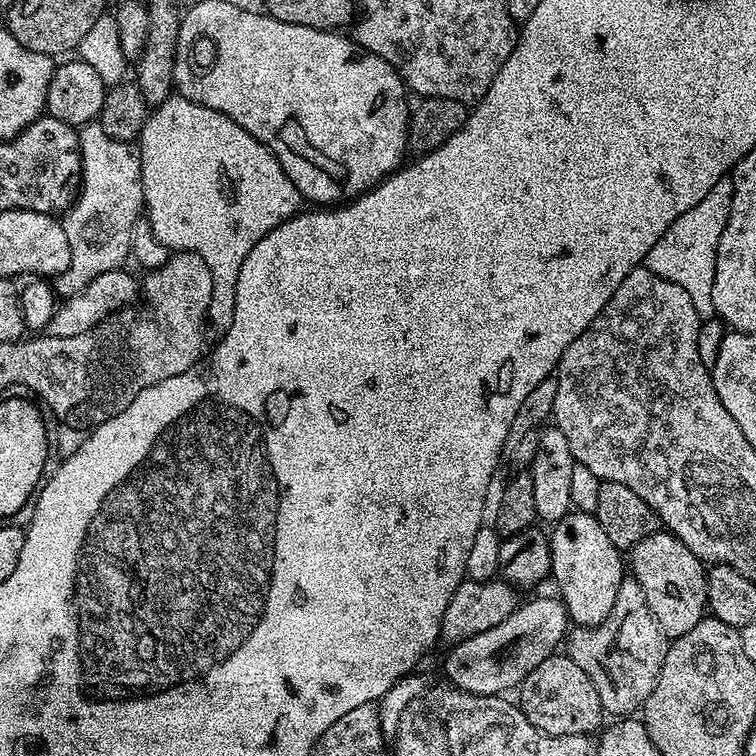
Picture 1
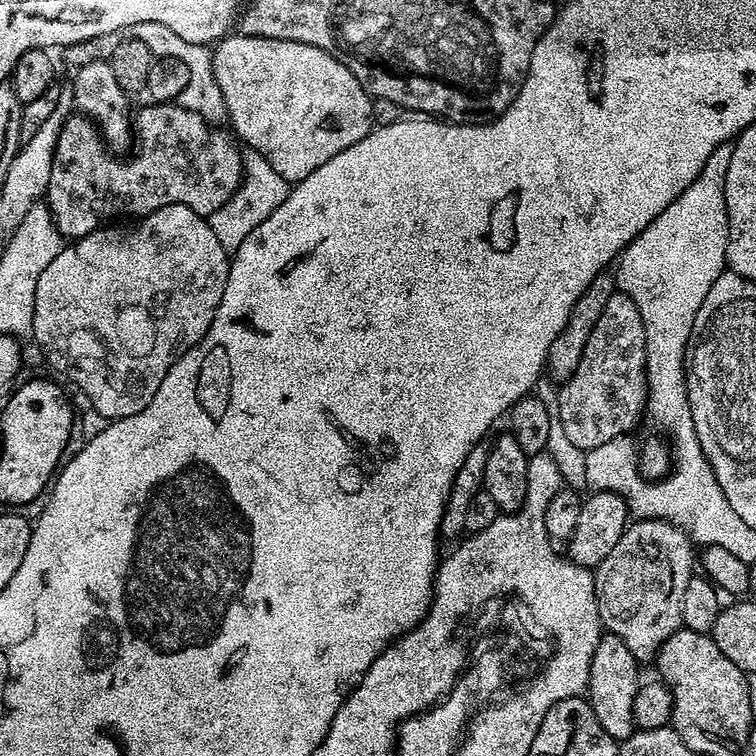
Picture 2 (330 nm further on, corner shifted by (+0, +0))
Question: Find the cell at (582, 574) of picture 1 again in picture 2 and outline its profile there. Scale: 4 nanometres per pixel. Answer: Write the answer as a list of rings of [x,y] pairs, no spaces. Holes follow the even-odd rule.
[[[611,634],[601,635],[590,662],[586,699],[592,705],[598,722],[602,722],[602,730],[606,730],[606,734],[610,734],[617,742],[627,740],[636,728],[634,698],[642,683],[636,668],[639,668],[638,662],[622,638]]]

